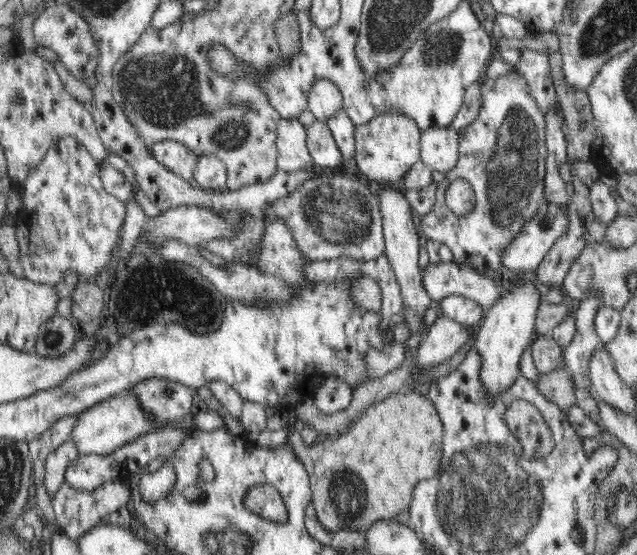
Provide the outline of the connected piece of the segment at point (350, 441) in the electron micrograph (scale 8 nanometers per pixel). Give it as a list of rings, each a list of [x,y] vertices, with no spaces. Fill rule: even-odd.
[[[424,391],[392,394],[366,408],[351,428],[338,438],[328,439],[321,436],[310,446],[305,446],[299,432],[295,432],[295,422],[295,419],[288,420],[290,434],[286,444],[307,470],[312,489],[311,503],[320,526],[328,532],[338,532],[342,528],[366,531],[372,528],[376,521],[391,520],[398,513],[409,510],[412,492],[420,480],[438,475],[444,424]]]

